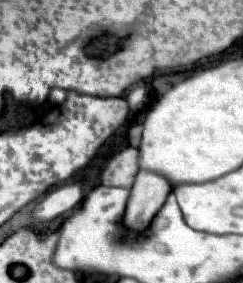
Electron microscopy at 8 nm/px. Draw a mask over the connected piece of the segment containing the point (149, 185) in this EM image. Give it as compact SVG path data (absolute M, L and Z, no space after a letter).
M139 170L123 216L125 228L133 232L145 232L153 216L163 206L169 192L171 186L165 182L165 178L161 178L159 174L151 174L147 170Z

